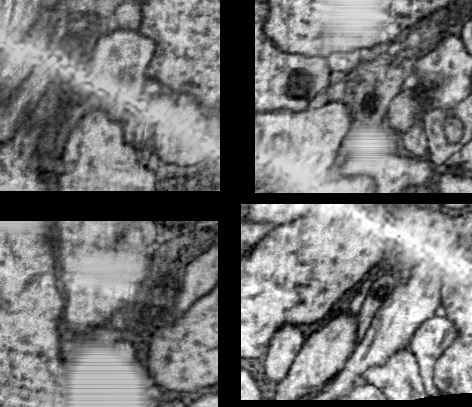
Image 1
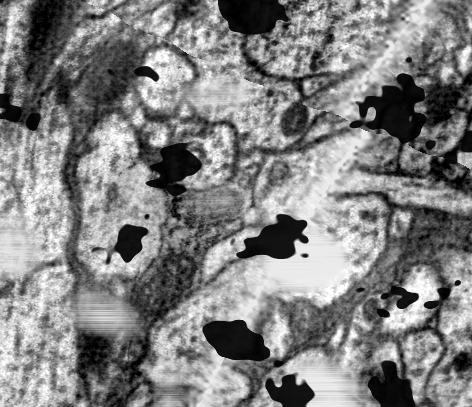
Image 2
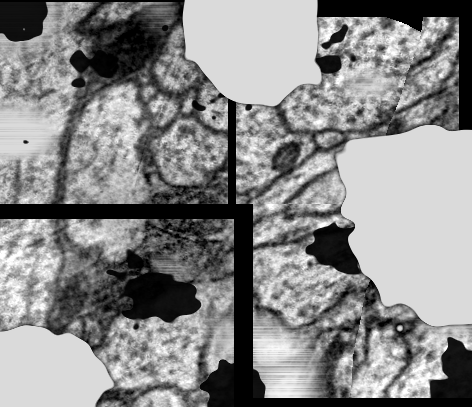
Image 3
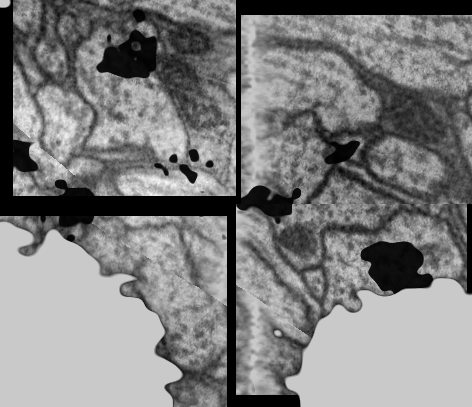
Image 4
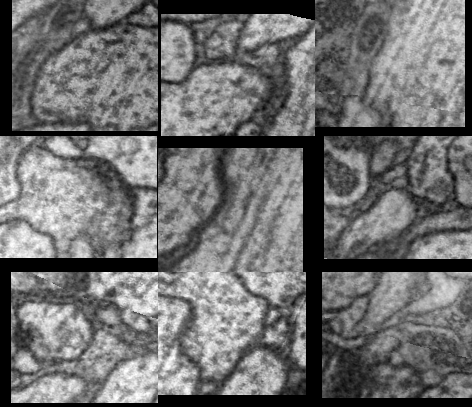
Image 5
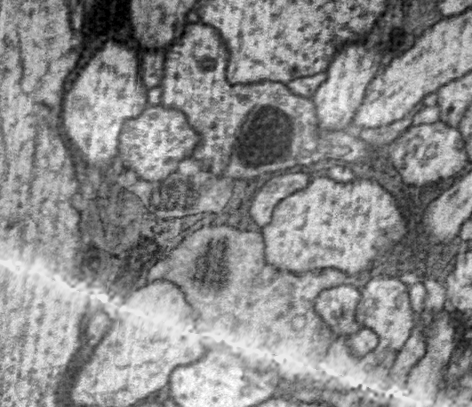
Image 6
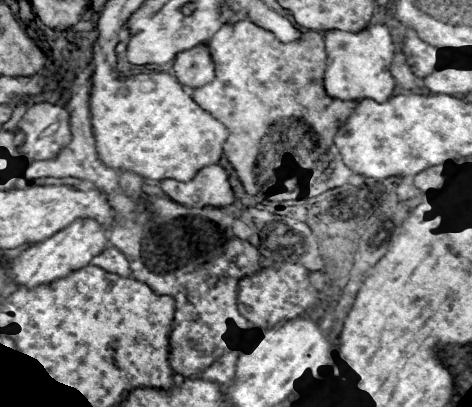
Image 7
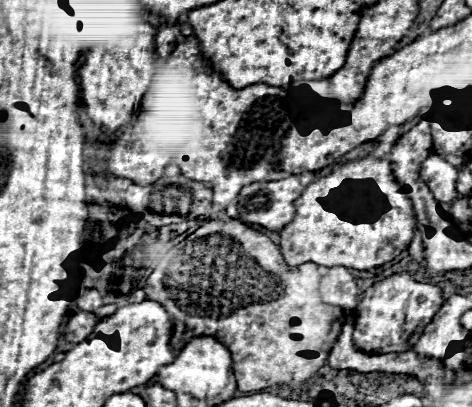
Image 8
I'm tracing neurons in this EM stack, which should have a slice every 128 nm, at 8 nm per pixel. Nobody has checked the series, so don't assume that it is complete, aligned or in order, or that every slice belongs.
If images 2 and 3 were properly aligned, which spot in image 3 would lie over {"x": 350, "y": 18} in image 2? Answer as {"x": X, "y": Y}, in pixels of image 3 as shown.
{"x": 387, "y": 83}

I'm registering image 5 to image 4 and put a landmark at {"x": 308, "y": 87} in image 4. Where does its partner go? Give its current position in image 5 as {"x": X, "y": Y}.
{"x": 185, "y": 174}

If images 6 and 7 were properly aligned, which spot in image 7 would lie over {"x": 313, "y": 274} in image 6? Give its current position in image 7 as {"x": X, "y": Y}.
{"x": 202, "y": 98}

